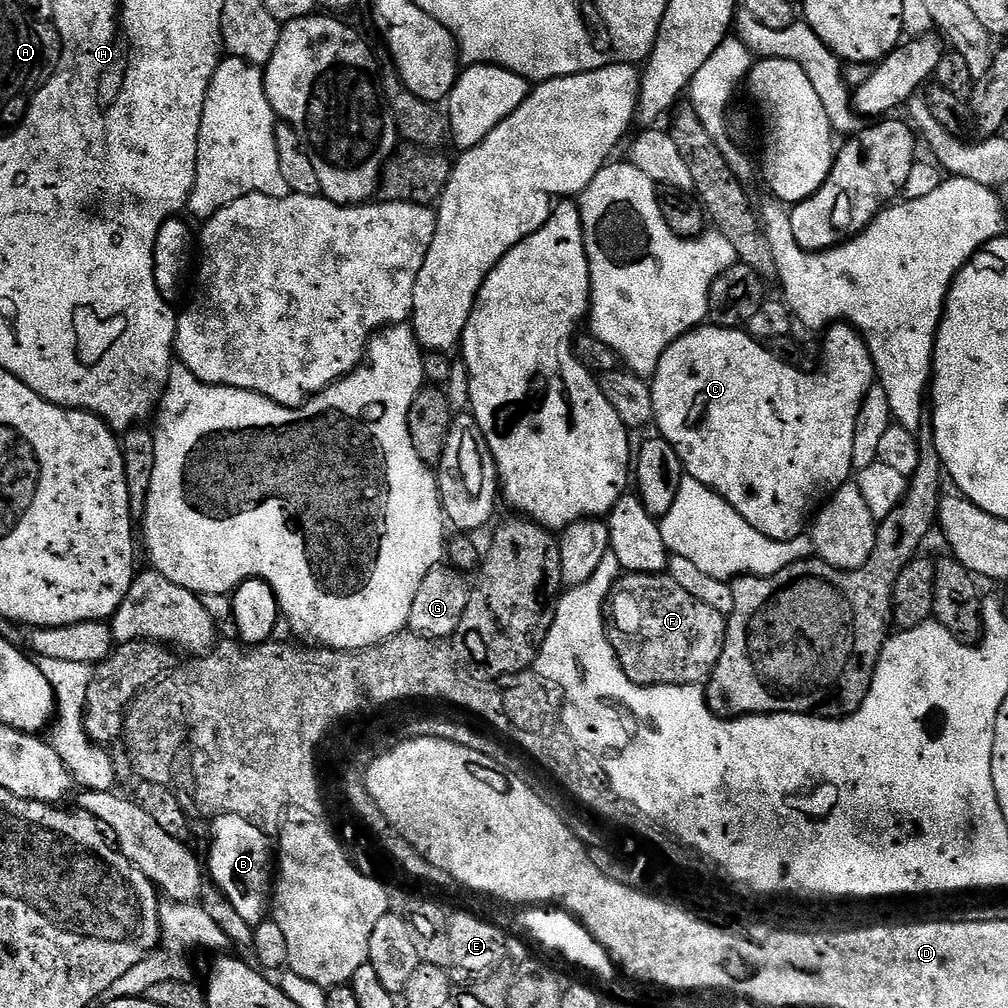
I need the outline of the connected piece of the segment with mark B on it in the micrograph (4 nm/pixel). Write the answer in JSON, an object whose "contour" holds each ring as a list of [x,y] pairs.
{"contour":[[[226,814],[225,816],[217,815],[216,820],[212,824],[212,845],[208,848],[208,864],[206,860],[206,872],[210,877],[211,883],[217,884],[219,888],[226,894],[226,898],[234,906],[234,910],[238,910],[238,915],[243,918],[245,922],[250,925],[258,925],[263,922],[264,919],[269,915],[270,912],[270,880],[268,884],[268,840],[264,837],[264,832],[259,823],[253,823],[251,820],[246,818],[238,818],[238,814]]]}

